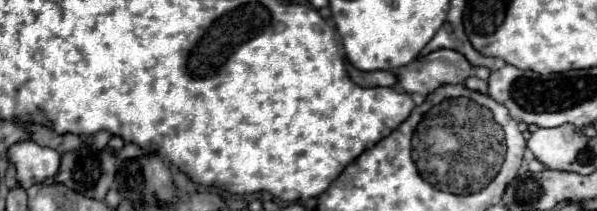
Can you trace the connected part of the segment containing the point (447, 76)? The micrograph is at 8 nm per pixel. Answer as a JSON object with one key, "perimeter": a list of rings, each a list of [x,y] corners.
{"perimeter":[[[438,49],[396,69],[394,75],[406,93],[430,95],[440,85],[464,83],[472,75],[472,65],[458,51]]]}

